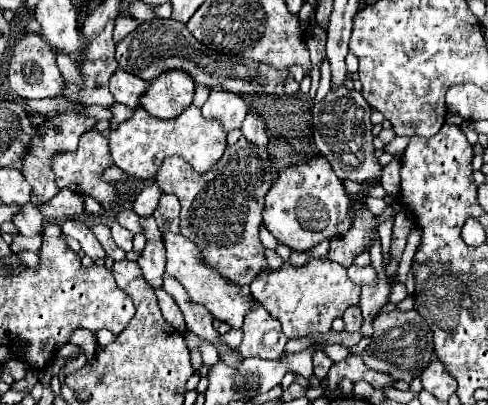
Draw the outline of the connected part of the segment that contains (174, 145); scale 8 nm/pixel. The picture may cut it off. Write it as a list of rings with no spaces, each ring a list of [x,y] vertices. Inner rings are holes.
[[[190,105],[182,115],[170,121],[156,119],[148,115],[142,107],[138,107],[130,119],[126,119],[124,123],[110,131],[108,139],[114,165],[132,175],[134,179],[142,181],[152,179],[156,175],[164,157],[173,155],[184,157],[196,171],[204,173],[220,161],[226,149],[226,133],[220,121],[204,119],[202,111],[196,105]]]

